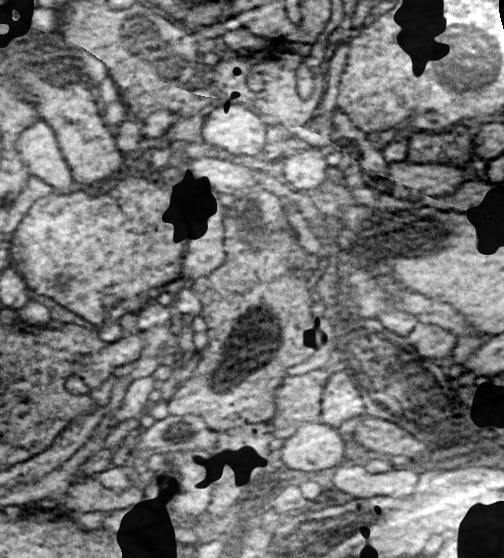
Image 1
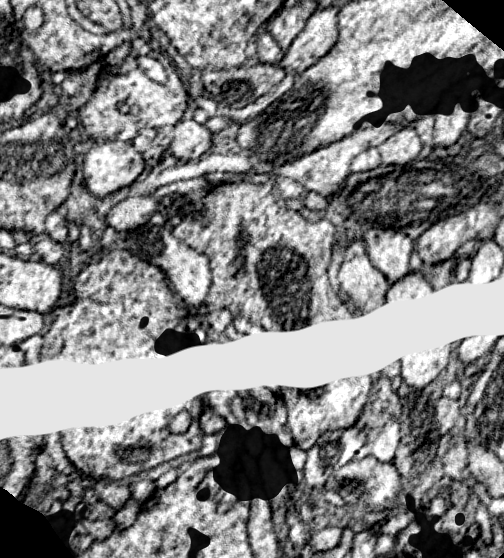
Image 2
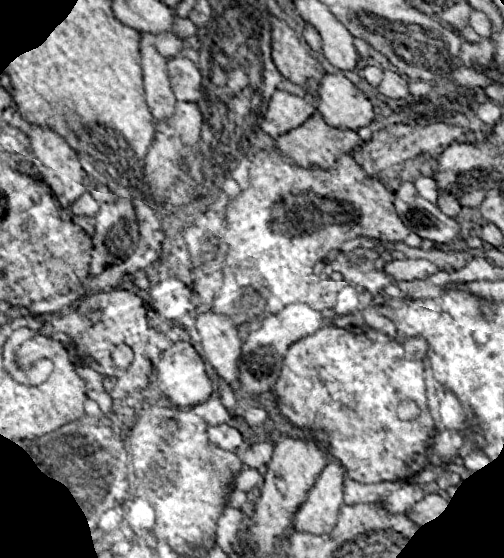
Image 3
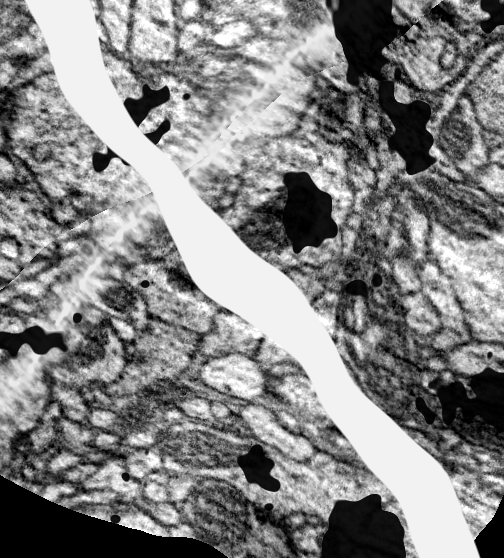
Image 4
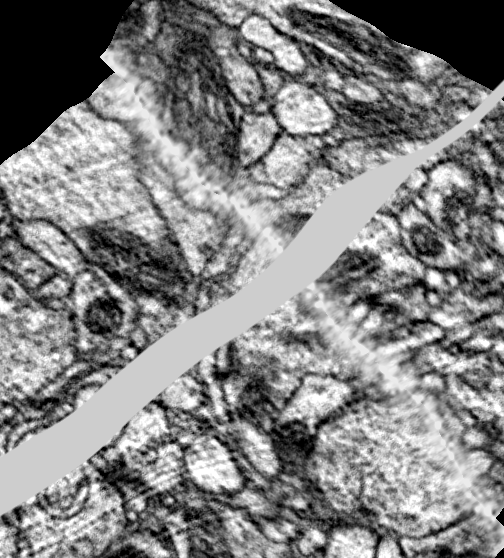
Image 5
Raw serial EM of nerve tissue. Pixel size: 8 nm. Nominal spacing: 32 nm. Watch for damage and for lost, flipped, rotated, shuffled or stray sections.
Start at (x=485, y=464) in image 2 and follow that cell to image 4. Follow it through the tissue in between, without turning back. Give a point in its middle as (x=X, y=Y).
(x=147, y=461)

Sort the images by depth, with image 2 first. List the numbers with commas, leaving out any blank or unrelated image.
2, 5, 1, 4, 3

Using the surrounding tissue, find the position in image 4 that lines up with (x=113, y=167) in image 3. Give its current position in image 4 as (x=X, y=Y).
(x=456, y=202)

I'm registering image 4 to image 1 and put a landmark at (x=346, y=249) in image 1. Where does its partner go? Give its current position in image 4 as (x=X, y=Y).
(x=400, y=185)

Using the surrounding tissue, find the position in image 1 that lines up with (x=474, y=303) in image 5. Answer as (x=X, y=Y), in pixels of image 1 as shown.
(x=121, y=417)

